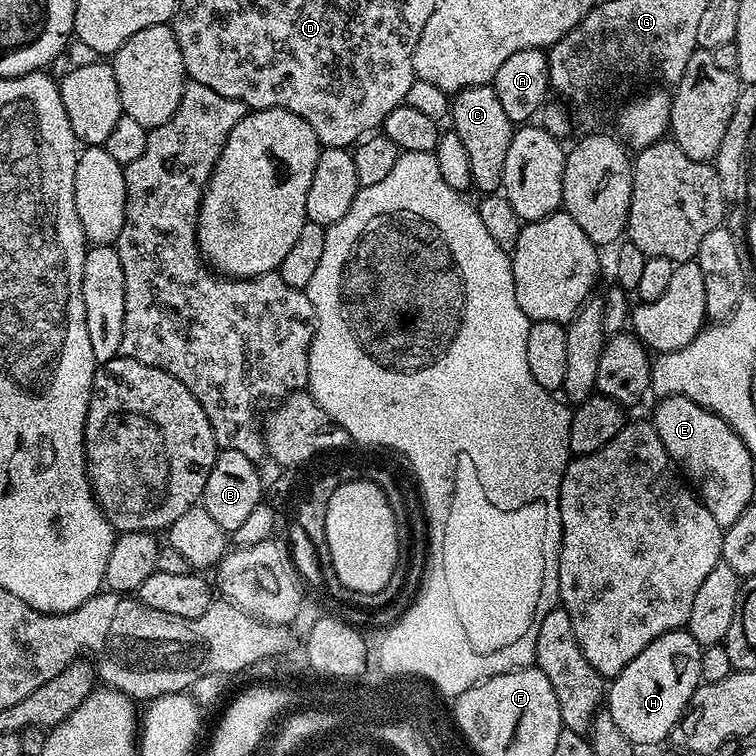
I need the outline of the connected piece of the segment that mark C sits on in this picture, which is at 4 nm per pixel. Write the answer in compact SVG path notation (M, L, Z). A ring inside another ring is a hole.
M483 84L482 86L474 86L473 88L464 88L462 91L455 93L450 100L450 124L451 131L458 134L458 138L462 138L462 146L466 146L466 154L470 157L470 174L472 175L473 185L478 189L481 188L481 193L496 194L501 191L500 183L502 182L502 166L506 166L506 150L510 147L510 138L514 131L514 125L510 118L506 118L506 113L502 111L502 105L498 103L498 94L492 89L491 84Z

